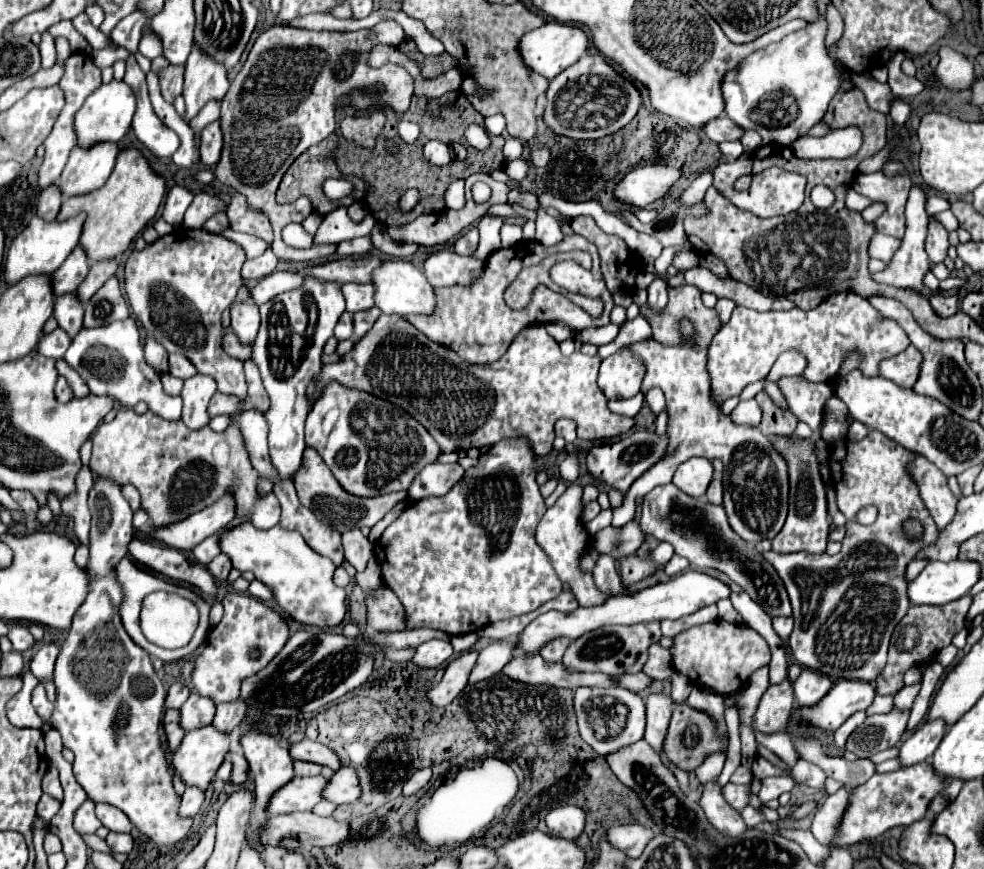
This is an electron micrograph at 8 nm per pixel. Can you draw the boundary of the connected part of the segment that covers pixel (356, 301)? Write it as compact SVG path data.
M342 284L348 312L360 312L374 306L374 288L372 284Z

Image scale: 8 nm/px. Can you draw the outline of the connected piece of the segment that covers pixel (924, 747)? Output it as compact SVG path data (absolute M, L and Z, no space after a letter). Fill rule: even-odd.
M934 720L934 722L926 722L912 736L908 736L900 744L900 754L898 754L900 766L908 768L918 762L926 762L942 742L944 730L946 730L946 724L942 720L940 722Z

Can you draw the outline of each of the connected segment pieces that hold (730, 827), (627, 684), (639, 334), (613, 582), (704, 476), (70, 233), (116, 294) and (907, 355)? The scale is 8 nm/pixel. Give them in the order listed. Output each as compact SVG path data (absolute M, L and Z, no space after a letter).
M712 778L710 782L702 784L702 798L700 806L706 814L706 818L726 836L740 836L746 832L746 824L742 822L742 816L738 810L734 810L724 798L722 798L722 786L718 784L718 778Z
M638 672L638 674L620 674L620 676L614 676L614 678L618 678L618 686L628 688L632 692L640 692L640 690L644 690L652 682L644 672Z
M636 316L634 320L626 320L626 322L620 326L620 332L618 332L618 336L616 336L612 342L599 346L598 354L603 360L616 353L620 348L628 346L629 342L644 340L644 338L648 338L650 334L652 334L650 324L648 324L642 316Z
M600 554L594 570L594 582L602 592L608 594L622 594L622 586L620 586L620 576L616 572L616 560L608 554Z
M690 458L688 462L680 464L674 474L674 484L690 494L690 496L704 496L706 488L712 480L712 464L706 458Z
M84 214L64 220L64 222L44 222L42 218L34 216L30 224L12 240L6 258L4 258L4 282L8 286L16 284L24 276L32 274L46 274L50 276L58 266L68 258L68 254L78 246L78 238L82 234L82 224L84 224Z
M112 276L86 304L84 304L84 326L104 326L130 316L128 304L120 292L116 276Z
M908 346L904 352L900 352L894 358L888 358L880 364L880 374L898 386L912 388L914 382L918 380L918 366L922 362L920 350L914 346Z

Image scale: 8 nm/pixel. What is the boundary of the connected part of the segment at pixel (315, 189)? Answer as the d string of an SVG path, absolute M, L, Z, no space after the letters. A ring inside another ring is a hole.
M330 134L330 136L328 136L326 140L322 140L318 146L308 148L302 156L298 156L298 158L294 160L294 164L292 164L292 166L288 168L288 172L284 174L284 178L282 178L282 182L280 182L280 188L278 188L278 192L276 192L278 204L288 204L288 202L298 200L300 196L306 196L306 198L310 198L314 210L316 210L320 216L326 216L328 212L334 210L334 204L330 204L328 198L326 198L324 192L322 192L322 182L324 182L326 178L338 178L338 176L340 176L334 160L332 160L332 152L334 152L334 148L336 148L336 140L338 140L336 134Z

